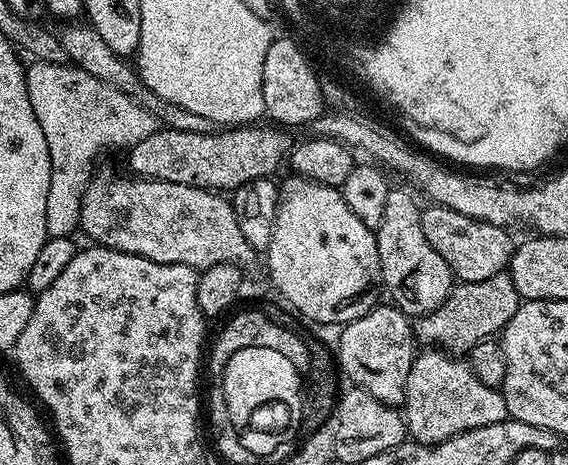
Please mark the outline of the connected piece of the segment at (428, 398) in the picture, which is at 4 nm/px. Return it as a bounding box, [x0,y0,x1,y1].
[403,349,509,443]

